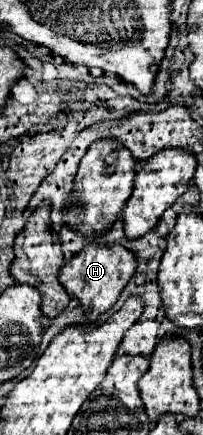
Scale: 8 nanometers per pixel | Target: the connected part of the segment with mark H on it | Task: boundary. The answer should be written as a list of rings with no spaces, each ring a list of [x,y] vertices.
[[[91,243],[79,255],[75,255],[69,263],[63,265],[63,269],[59,273],[59,283],[67,289],[67,293],[73,293],[73,297],[79,299],[87,321],[95,323],[101,313],[105,313],[107,309],[111,309],[115,305],[121,291],[133,277],[135,267],[137,267],[137,261],[131,251],[127,251],[119,245],[95,247]]]

